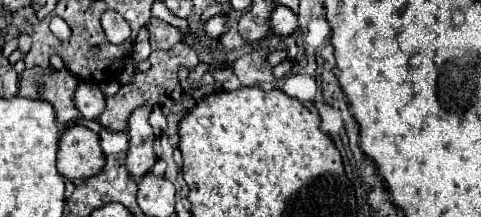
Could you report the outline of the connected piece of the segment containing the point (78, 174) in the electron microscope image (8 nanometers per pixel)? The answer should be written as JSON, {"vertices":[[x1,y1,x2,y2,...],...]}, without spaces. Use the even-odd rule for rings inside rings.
{"vertices":[[69,127,59,139,57,171,65,179,87,179,105,165,99,135,87,127]]}

